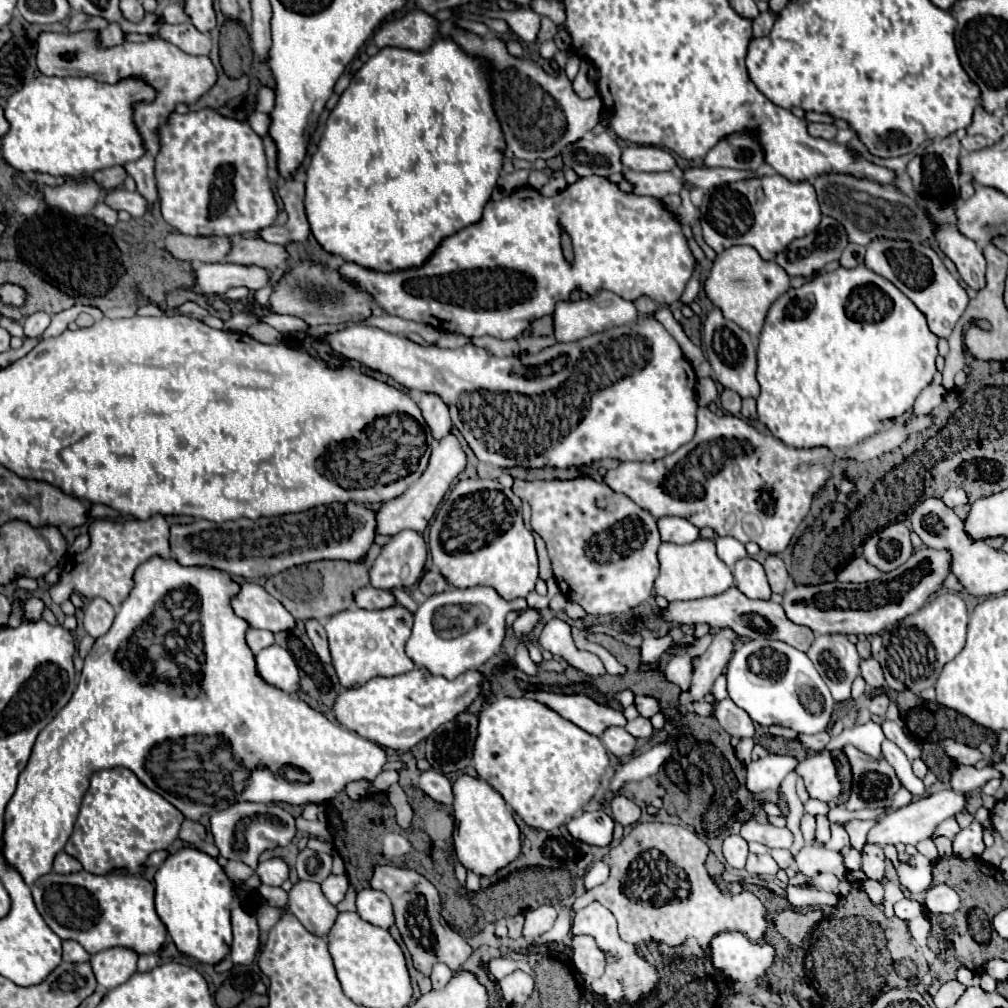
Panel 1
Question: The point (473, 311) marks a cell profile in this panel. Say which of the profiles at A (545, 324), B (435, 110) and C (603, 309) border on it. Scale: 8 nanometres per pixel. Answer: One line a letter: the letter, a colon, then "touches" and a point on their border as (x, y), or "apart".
A: touches (538, 318)
B: touches (426, 256)
C: touches (612, 292)

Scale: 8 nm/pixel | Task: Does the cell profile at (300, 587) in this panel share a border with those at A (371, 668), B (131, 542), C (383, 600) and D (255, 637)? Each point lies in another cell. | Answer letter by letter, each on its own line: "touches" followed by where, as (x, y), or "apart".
A: touches (339, 612)
B: apart
C: touches (356, 593)
D: apart

